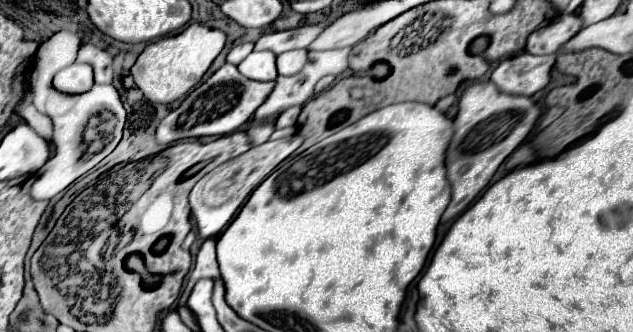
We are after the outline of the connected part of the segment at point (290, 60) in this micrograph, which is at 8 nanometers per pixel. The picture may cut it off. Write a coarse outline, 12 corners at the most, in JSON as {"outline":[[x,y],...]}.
{"outline":[[307,51],[277,57],[279,75],[295,75],[307,63]]}

